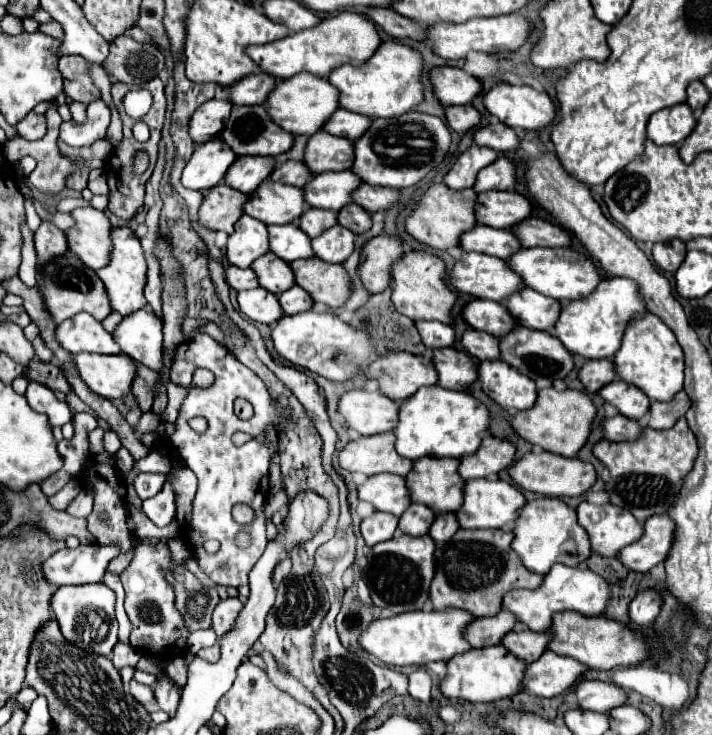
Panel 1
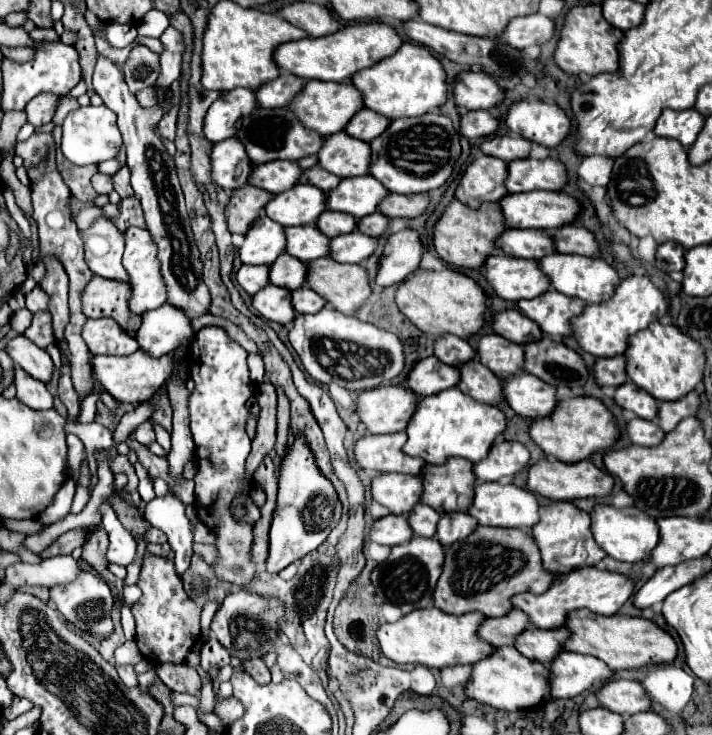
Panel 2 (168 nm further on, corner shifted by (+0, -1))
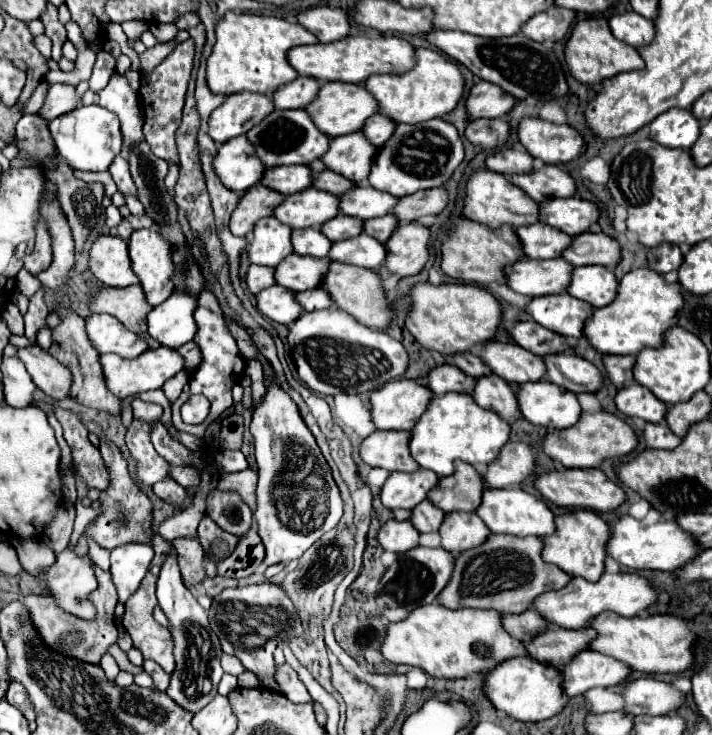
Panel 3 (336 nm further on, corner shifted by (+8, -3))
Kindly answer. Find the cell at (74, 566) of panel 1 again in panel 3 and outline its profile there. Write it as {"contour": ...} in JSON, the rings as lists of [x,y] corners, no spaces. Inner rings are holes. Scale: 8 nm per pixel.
{"contour":[[[123,544],[110,552],[110,574],[121,604],[139,588],[151,560],[153,548],[149,544]]]}

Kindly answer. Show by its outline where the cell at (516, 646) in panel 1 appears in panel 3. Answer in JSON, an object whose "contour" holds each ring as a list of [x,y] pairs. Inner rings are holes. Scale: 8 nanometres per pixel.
{"contour":[[[595,628],[547,630],[527,644],[527,652],[533,660],[557,668],[559,664],[565,666],[569,660],[573,660],[577,652],[587,650],[595,638],[597,638]]]}

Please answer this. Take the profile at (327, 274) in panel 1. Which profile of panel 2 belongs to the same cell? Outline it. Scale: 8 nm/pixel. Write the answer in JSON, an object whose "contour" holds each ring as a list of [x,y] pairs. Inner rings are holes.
{"contour":[[[317,258],[307,264],[305,284],[321,294],[335,310],[353,316],[369,298],[369,278],[359,264],[341,264],[333,258]]]}

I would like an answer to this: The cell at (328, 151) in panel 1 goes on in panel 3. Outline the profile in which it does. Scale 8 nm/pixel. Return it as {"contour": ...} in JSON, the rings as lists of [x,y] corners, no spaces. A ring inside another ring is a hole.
{"contour":[[[353,132],[333,138],[327,154],[323,156],[323,162],[329,170],[339,172],[341,176],[359,184],[367,180],[375,154],[377,148],[369,144],[365,134]]]}

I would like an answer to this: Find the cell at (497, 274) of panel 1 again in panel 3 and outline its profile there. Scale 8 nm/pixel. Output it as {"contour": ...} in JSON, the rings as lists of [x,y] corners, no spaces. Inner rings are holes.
{"contour":[[[523,258],[513,266],[505,268],[507,286],[525,296],[545,296],[567,292],[573,276],[573,266],[561,258],[553,260],[531,260]]]}

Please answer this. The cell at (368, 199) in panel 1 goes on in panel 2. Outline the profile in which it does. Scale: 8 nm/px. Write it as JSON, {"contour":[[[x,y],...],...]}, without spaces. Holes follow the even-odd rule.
{"contour":[[[387,194],[381,200],[381,206],[377,210],[385,214],[387,218],[399,216],[399,218],[415,218],[427,210],[429,196],[427,194]]]}

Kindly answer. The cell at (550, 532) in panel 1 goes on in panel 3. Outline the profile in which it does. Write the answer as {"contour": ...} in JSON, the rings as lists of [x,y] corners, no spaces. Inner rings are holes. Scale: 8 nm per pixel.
{"contour":[[[577,510],[573,514],[557,516],[557,530],[551,536],[545,536],[543,560],[559,566],[563,572],[571,576],[581,576],[589,582],[597,582],[605,572],[605,540],[609,540],[609,526],[603,518],[599,518],[591,510]]]}

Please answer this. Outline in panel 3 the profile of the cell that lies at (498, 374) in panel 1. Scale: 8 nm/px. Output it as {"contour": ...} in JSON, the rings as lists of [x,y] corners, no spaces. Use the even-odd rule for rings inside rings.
{"contour":[[[549,380],[527,382],[517,392],[519,408],[525,420],[551,430],[565,430],[577,424],[581,406],[577,394],[549,384]]]}

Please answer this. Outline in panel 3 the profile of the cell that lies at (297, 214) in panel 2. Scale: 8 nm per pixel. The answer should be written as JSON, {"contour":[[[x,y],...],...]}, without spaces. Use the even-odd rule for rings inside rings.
{"contour":[[[307,188],[303,192],[291,194],[281,206],[275,208],[273,216],[291,228],[321,228],[327,220],[339,214],[339,196],[329,196],[329,192],[317,192],[317,188]]]}

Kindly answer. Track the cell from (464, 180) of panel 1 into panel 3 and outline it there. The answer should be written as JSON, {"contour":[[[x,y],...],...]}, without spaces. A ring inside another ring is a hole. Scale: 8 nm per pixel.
{"contour":[[[477,170],[467,182],[467,198],[465,198],[465,216],[487,228],[501,228],[509,224],[511,228],[529,226],[537,222],[537,202],[529,200],[521,188],[511,184],[505,176],[491,170]]]}

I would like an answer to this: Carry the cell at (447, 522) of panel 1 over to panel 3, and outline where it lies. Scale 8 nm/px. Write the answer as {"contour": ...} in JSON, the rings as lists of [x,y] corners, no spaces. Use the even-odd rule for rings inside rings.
{"contour":[[[451,512],[445,516],[439,534],[443,548],[457,554],[483,544],[489,536],[489,528],[485,528],[485,522],[475,512]]]}

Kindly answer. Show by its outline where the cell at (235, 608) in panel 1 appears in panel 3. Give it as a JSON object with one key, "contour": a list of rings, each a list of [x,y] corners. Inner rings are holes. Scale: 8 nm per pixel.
{"contour":[[[271,582],[223,590],[213,598],[213,604],[209,608],[209,622],[223,646],[223,652],[237,656],[243,666],[257,678],[275,676],[273,648],[269,648],[271,640],[277,646],[279,640],[289,640],[301,636],[303,632],[301,616],[297,616],[295,604],[289,600],[287,592],[281,586]]]}

